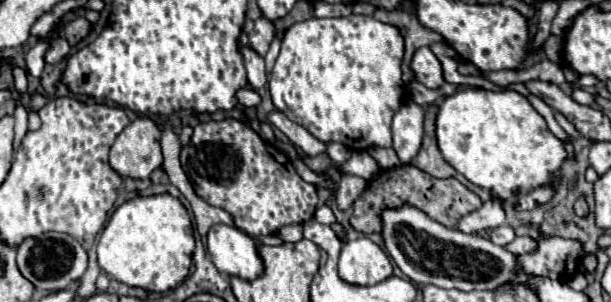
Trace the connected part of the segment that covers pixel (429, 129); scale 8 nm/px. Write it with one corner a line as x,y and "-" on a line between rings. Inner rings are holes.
428,107
426,109
426,119
424,119
424,141
422,141
422,147
418,151
418,155
412,159
412,163
430,173
432,177
454,177
456,171
452,165
448,165
436,145
436,107

